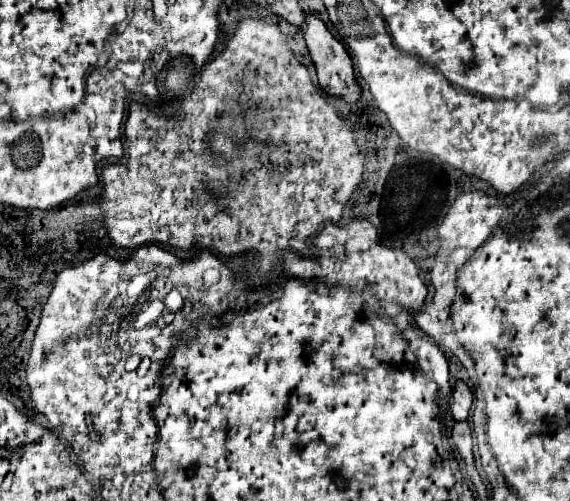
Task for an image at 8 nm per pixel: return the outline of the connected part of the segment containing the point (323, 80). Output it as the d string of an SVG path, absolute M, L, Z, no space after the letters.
M305 13L305 43L307 43L307 49L311 53L311 59L315 63L315 69L317 69L317 79L319 79L319 85L325 93L329 95L337 95L337 97L343 97L345 101L353 103L359 99L359 85L355 83L355 75L353 75L353 63L351 63L351 57L347 55L345 47L327 31L325 23L321 19L317 19L313 13Z

